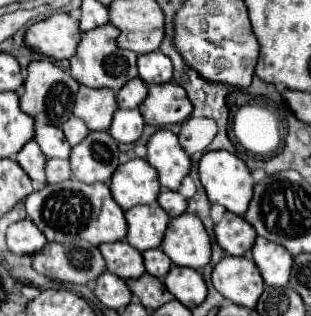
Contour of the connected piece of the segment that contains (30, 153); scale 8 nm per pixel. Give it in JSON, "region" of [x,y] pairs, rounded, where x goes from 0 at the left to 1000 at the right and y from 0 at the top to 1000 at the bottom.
{"region":[[[103,443],[90,449],[58,487],[51,487],[51,513],[84,538],[84,551],[116,570],[116,576],[141,576],[141,525],[148,525],[148,494],[135,487],[129,462]]]}

